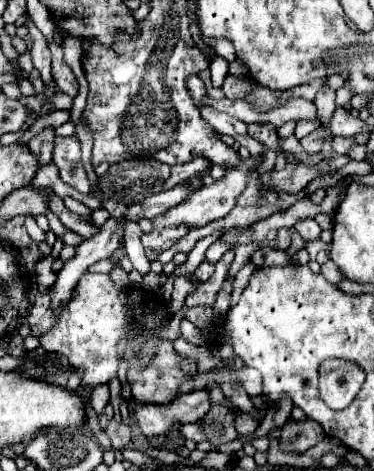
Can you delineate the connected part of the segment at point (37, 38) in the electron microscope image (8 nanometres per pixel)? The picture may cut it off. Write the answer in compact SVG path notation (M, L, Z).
M26 21L26 27L30 31L30 37L34 41L30 53L32 53L32 61L34 61L34 67L40 71L42 75L42 81L46 85L52 83L52 67L50 67L50 49L48 49L48 43L44 39L44 35L36 29L36 25L32 21Z

